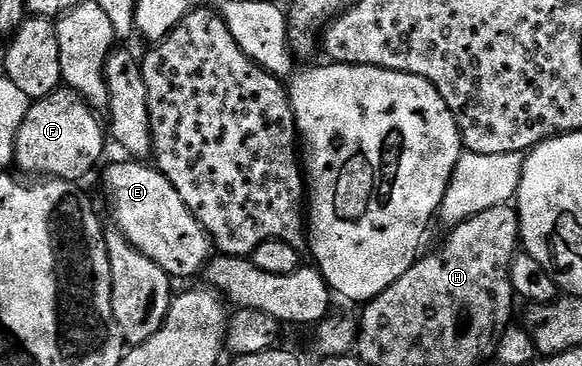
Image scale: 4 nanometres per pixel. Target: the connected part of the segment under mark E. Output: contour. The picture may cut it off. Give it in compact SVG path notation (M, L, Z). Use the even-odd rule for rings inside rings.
M148 162L128 163L132 164L112 164L108 168L108 192L112 195L115 227L139 252L146 254L150 262L162 266L168 276L180 281L199 272L201 275L214 255L208 231L190 214L178 190L170 186L170 178L163 176L159 168Z

